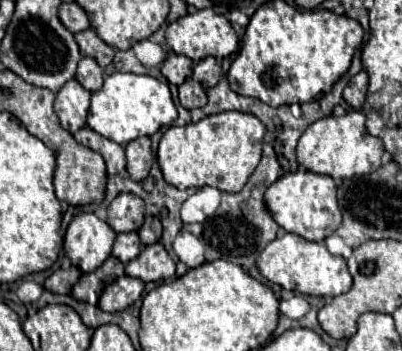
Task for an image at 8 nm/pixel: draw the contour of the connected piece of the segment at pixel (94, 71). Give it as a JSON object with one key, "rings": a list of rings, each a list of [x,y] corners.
{"rings":[[[83,57],[79,61],[75,79],[91,93],[99,91],[99,87],[103,87],[103,71],[101,71],[101,67],[97,65],[97,61],[93,57]]]}

